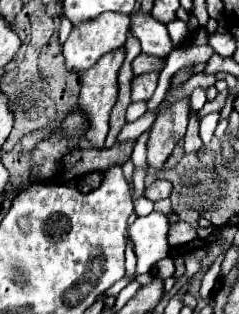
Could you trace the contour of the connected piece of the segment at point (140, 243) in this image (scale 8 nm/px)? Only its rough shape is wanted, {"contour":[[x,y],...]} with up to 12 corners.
{"contour":[[160,212],[136,218],[126,236],[138,258],[105,297],[116,297],[138,274],[170,254],[168,218]]}

